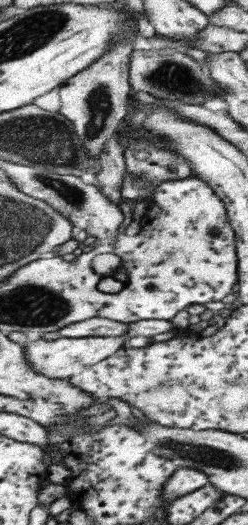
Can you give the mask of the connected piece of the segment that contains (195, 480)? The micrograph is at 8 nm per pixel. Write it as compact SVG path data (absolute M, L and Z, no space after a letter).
M179 468L172 478L166 482L166 488L162 492L162 499L166 503L176 501L178 497L184 497L192 491L198 491L204 485L210 483L208 475L193 468Z

